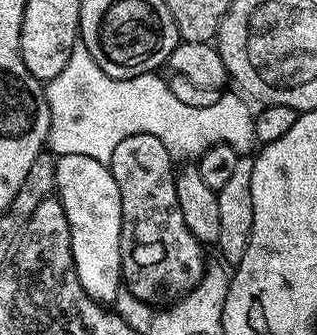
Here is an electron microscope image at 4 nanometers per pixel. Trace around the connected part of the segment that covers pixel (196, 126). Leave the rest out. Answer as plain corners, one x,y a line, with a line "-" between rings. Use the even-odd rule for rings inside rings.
78,43
67,67
45,85
51,115
48,148
57,155
87,155
107,163
111,151
115,151
127,135
150,133
161,140
174,159
196,159
216,145
229,145
238,155
254,152
253,145
257,141
255,113
249,110
250,102
244,96
225,91
211,107
187,107
187,103
170,97
168,88
161,87
158,93
146,95
144,105
137,101
133,87
133,81
120,81
104,73
99,63
91,59
91,51
-
165,109
169,109
169,113
165,113

